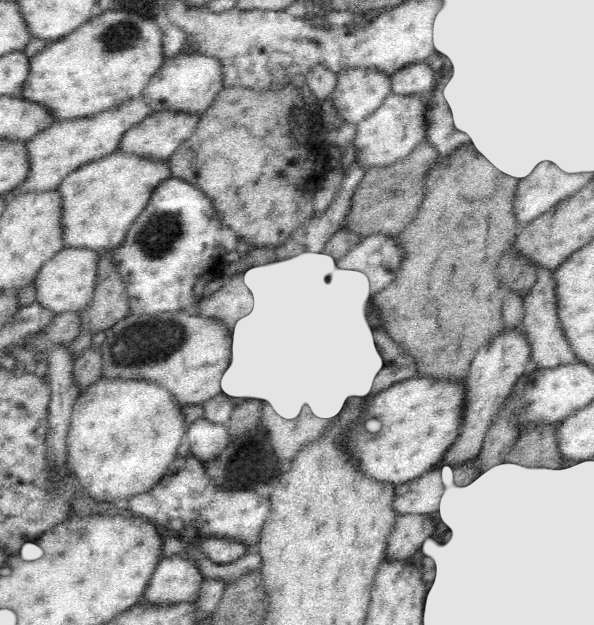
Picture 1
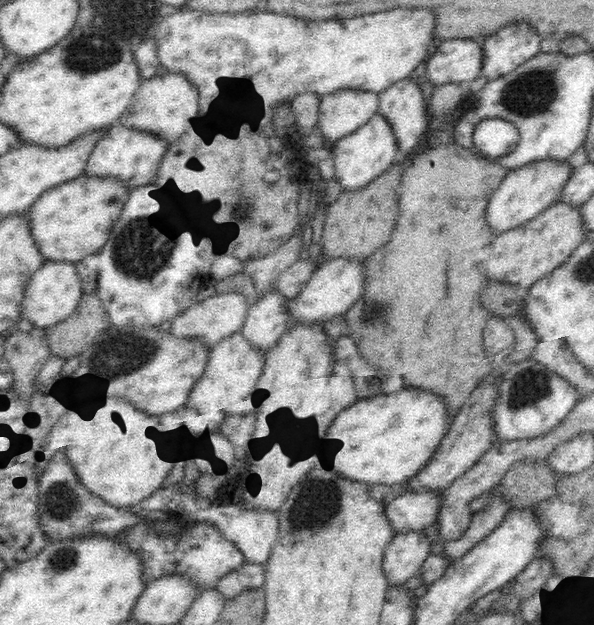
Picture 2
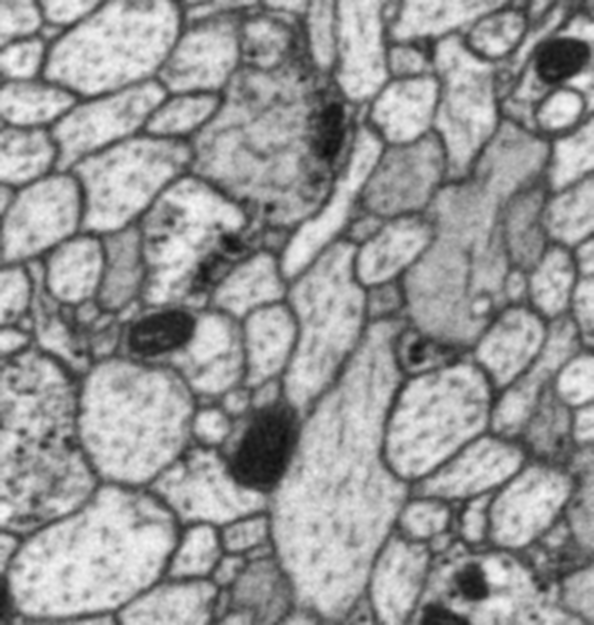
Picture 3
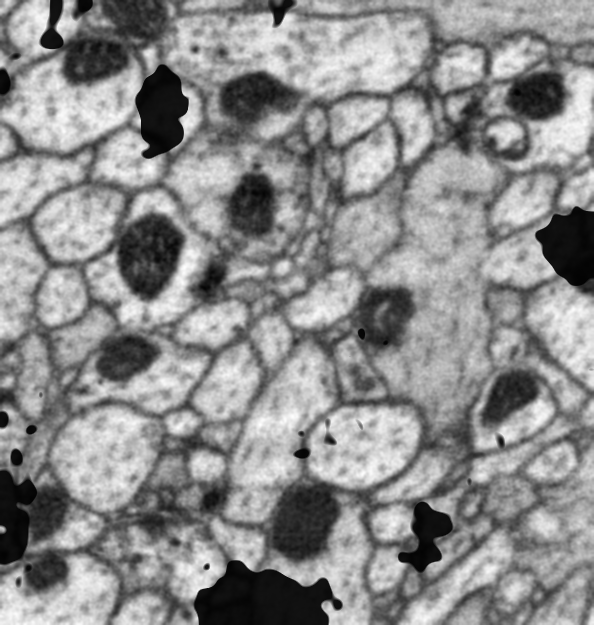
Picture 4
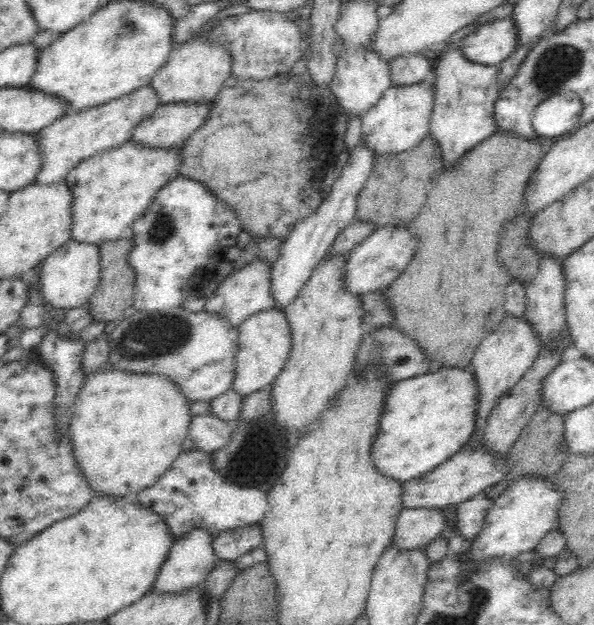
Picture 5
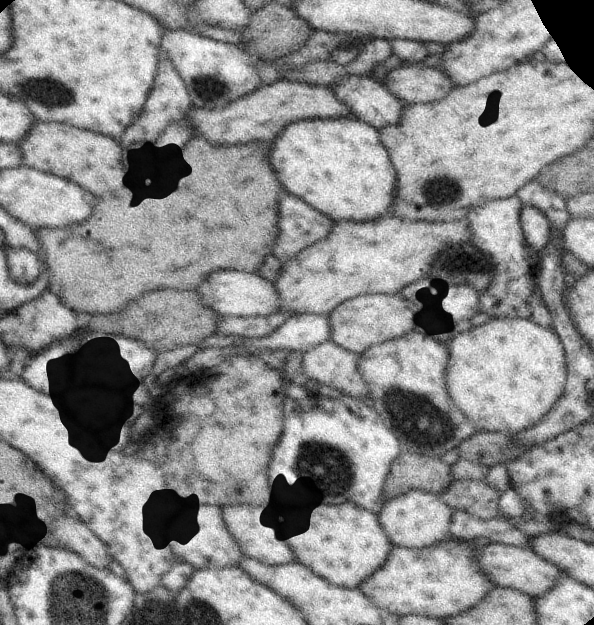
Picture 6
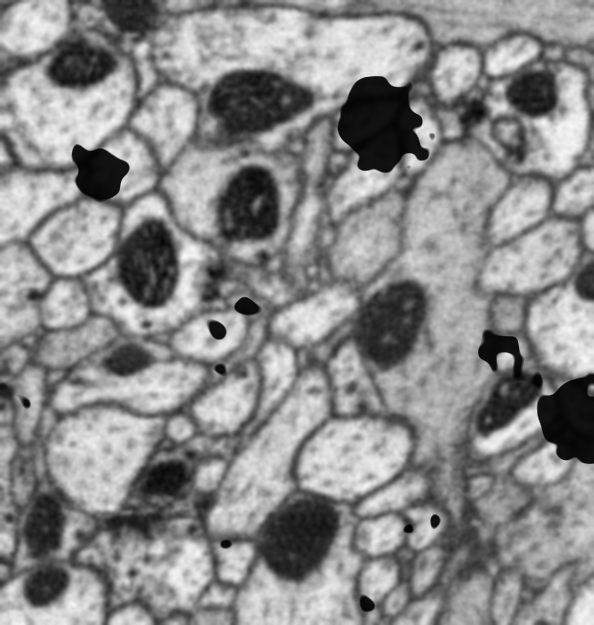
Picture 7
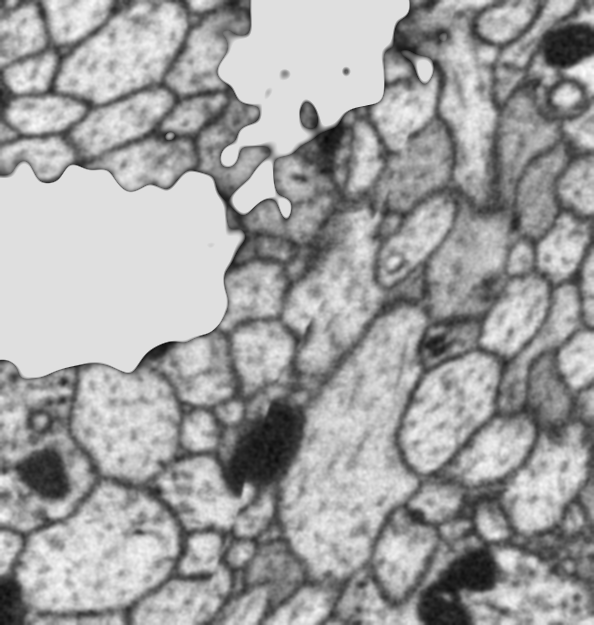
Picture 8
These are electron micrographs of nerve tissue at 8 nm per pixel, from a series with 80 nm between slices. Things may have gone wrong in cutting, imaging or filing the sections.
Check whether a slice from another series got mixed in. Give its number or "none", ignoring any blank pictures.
none

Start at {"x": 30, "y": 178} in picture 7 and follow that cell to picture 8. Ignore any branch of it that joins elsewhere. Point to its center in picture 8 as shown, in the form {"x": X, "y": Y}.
{"x": 135, "y": 117}

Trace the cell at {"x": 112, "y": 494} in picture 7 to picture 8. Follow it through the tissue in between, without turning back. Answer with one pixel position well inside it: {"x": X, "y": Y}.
{"x": 126, "y": 420}

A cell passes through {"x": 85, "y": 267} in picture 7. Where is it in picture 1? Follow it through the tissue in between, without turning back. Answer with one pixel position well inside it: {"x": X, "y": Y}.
{"x": 99, "y": 202}

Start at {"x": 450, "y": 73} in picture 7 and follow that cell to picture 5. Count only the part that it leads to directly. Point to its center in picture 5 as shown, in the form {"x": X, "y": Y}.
{"x": 491, "y": 44}

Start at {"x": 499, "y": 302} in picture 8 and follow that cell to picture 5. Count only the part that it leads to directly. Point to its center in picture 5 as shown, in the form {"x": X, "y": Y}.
{"x": 503, "y": 358}

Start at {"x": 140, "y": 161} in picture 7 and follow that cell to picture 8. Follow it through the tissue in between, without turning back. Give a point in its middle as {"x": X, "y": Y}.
{"x": 189, "y": 116}

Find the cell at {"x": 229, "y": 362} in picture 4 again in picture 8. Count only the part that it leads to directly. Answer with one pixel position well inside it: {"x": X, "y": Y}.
{"x": 261, "y": 348}

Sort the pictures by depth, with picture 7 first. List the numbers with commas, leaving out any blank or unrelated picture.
7, 4, 2, 6, 1, 5, 3, 8

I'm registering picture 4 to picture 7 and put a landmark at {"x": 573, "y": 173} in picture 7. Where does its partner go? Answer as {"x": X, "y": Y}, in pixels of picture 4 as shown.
{"x": 569, "y": 178}

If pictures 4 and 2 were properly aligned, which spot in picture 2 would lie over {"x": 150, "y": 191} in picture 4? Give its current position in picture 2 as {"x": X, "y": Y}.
{"x": 139, "y": 194}

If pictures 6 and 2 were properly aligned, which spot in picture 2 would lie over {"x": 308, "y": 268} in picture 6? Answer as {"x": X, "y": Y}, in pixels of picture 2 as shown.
{"x": 322, "y": 353}

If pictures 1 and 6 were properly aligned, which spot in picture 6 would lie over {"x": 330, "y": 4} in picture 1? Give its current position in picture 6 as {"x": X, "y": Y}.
{"x": 40, "y": 484}

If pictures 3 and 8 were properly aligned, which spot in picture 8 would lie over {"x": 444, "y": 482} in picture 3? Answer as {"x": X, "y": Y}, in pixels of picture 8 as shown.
{"x": 448, "y": 476}

